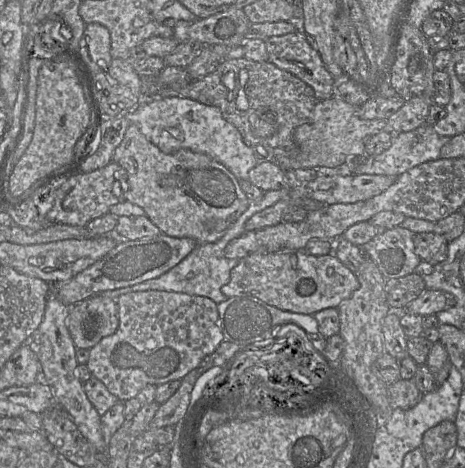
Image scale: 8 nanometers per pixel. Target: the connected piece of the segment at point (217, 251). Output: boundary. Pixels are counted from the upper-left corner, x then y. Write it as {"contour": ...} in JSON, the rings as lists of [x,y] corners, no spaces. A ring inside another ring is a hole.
{"contour":[[[283,188],[279,190],[265,191],[262,197],[258,200],[250,201],[246,211],[238,218],[238,220],[230,226],[225,234],[216,242],[199,244],[187,257],[185,257],[176,266],[162,274],[161,276],[150,279],[132,286],[123,287],[115,290],[107,290],[99,293],[98,296],[109,297],[117,299],[123,294],[136,291],[158,290],[185,293],[188,295],[196,295],[210,298],[216,304],[219,304],[227,299],[222,293],[222,286],[226,285],[230,280],[231,270],[239,263],[240,259],[228,259],[224,256],[224,249],[227,244],[242,236],[245,233],[245,223],[255,213],[262,211],[282,198],[288,198],[292,188]]]}

